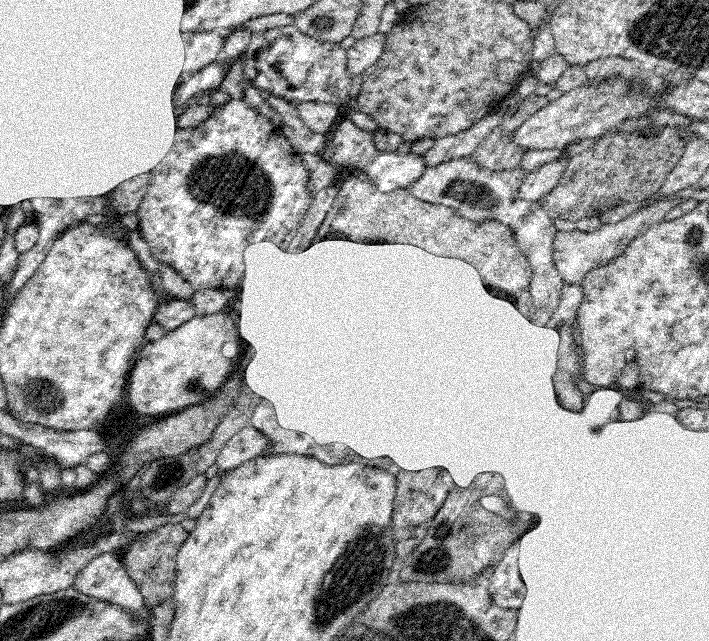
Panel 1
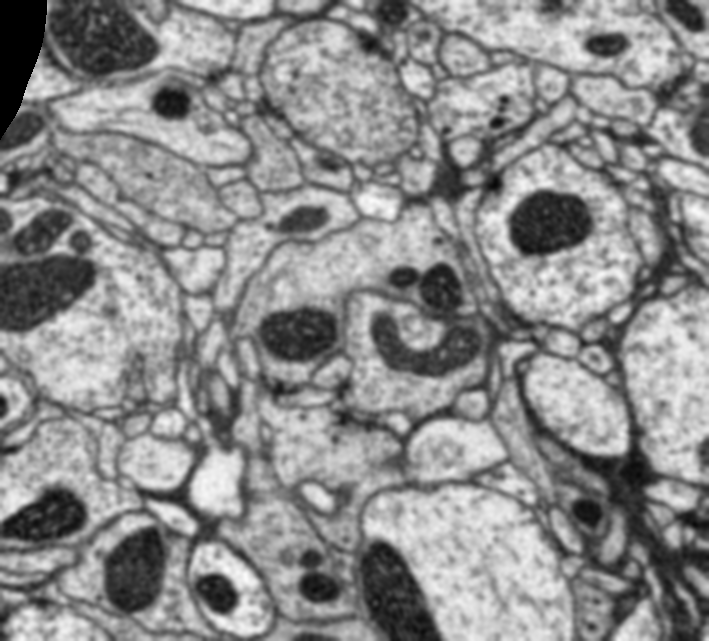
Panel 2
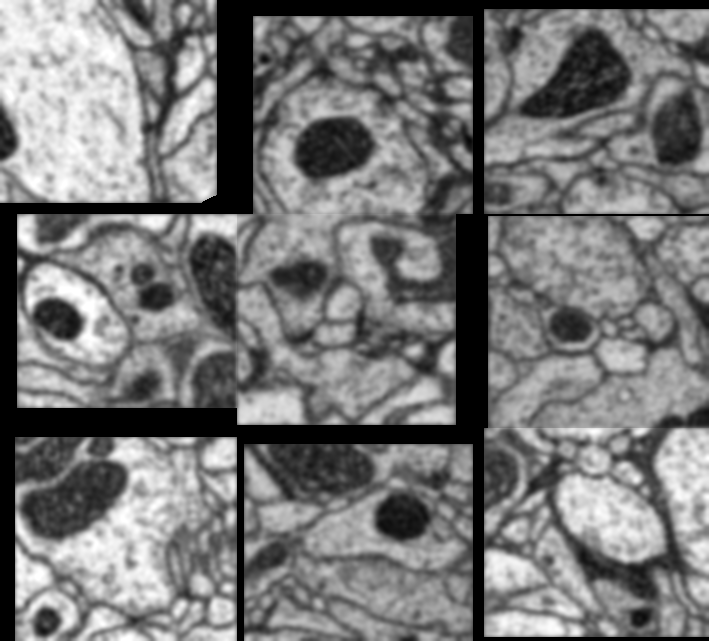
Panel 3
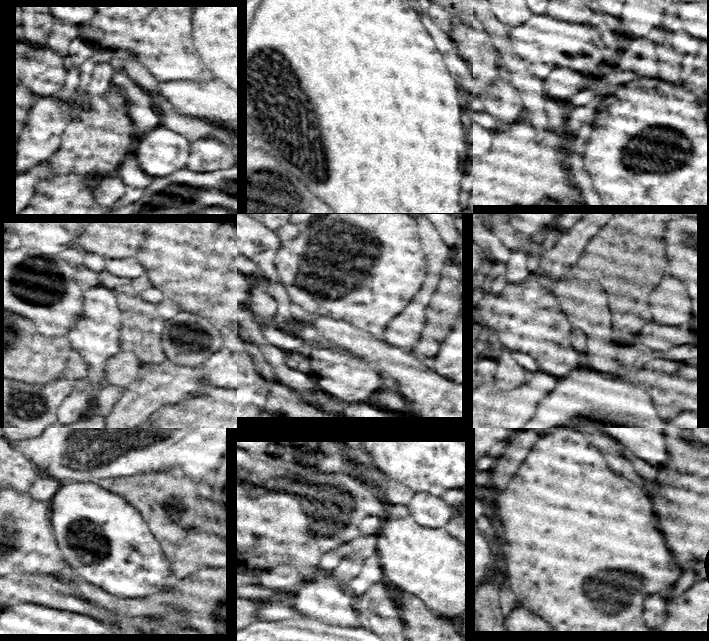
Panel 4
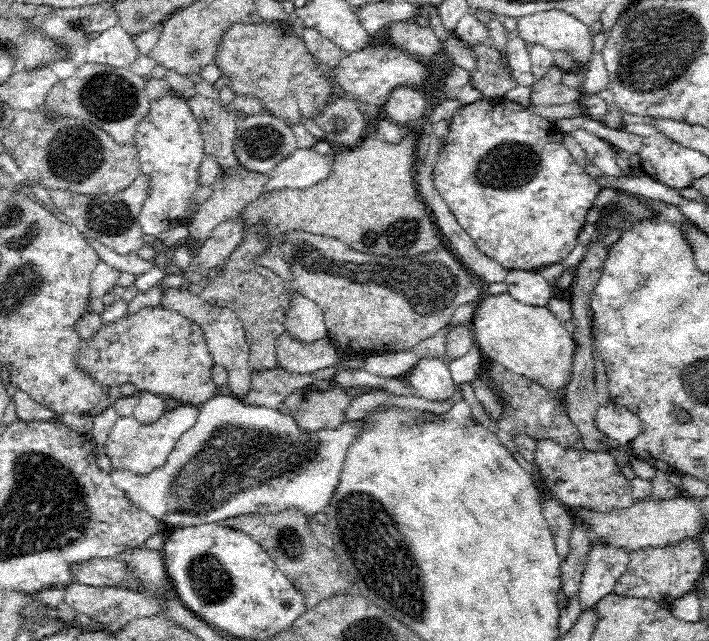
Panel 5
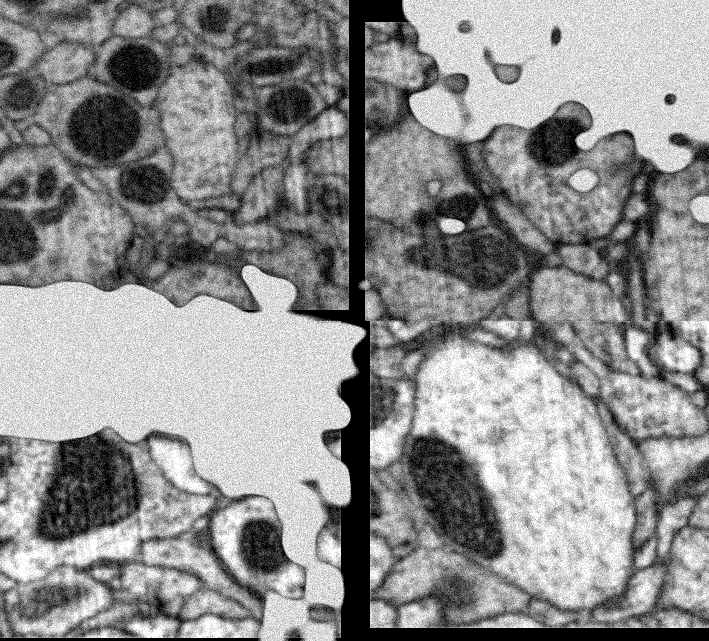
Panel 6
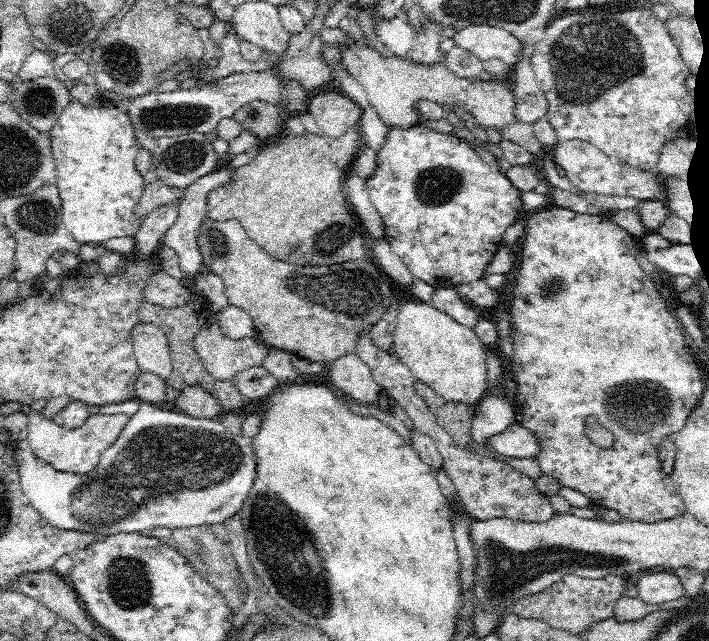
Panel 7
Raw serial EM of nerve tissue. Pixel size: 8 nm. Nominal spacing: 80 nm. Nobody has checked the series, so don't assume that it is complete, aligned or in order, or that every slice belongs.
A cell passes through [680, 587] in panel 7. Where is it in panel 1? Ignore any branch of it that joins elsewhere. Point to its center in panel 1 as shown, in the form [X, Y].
[20, 577]

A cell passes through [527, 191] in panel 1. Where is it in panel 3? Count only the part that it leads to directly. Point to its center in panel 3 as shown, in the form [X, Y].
[496, 370]

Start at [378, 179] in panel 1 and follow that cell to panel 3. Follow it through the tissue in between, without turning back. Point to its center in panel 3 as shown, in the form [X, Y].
[616, 356]

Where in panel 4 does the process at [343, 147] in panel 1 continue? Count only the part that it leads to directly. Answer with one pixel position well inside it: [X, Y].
[501, 99]

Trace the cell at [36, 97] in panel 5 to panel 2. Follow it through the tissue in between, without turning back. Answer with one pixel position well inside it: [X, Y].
[41, 83]

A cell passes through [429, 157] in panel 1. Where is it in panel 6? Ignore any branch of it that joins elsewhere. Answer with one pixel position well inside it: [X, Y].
[282, 109]

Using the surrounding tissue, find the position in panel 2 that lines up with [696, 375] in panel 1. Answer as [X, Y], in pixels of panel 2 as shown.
[71, 386]

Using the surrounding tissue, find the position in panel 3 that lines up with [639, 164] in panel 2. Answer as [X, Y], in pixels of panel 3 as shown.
[411, 79]

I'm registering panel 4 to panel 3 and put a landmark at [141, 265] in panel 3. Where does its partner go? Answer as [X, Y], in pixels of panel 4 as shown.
[178, 496]

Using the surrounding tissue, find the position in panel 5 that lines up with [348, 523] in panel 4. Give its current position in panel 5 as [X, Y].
[448, 308]

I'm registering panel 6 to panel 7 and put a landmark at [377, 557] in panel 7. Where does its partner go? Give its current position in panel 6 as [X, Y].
[539, 484]

